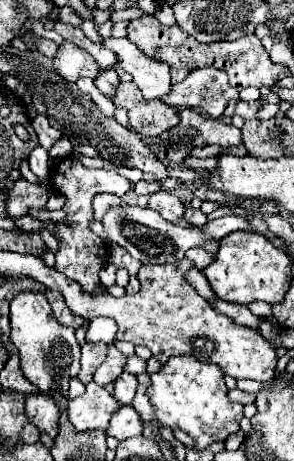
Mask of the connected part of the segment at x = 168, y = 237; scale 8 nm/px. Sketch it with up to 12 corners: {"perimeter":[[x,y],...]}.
{"perimeter":[[121,206],[103,218],[105,242],[141,264],[179,262],[193,246],[253,230],[237,214],[201,228]]}

